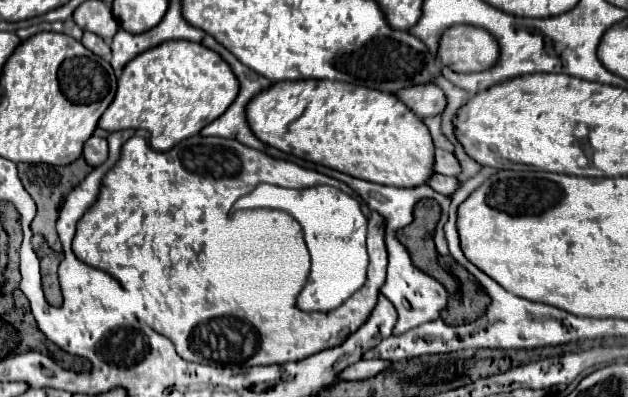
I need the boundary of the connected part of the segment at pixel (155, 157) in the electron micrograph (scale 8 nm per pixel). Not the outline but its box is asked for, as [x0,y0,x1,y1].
[73,135,387,367]

